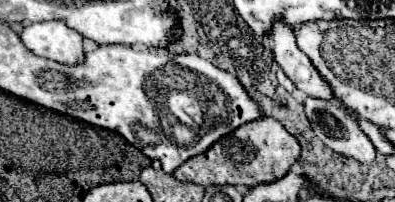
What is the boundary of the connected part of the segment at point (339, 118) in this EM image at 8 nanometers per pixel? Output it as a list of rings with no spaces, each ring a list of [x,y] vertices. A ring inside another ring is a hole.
[[[309,97],[305,101],[305,115],[311,121],[315,135],[335,153],[353,157],[363,165],[375,161],[377,149],[369,137],[355,125],[355,119],[347,117],[333,101],[319,101]]]

